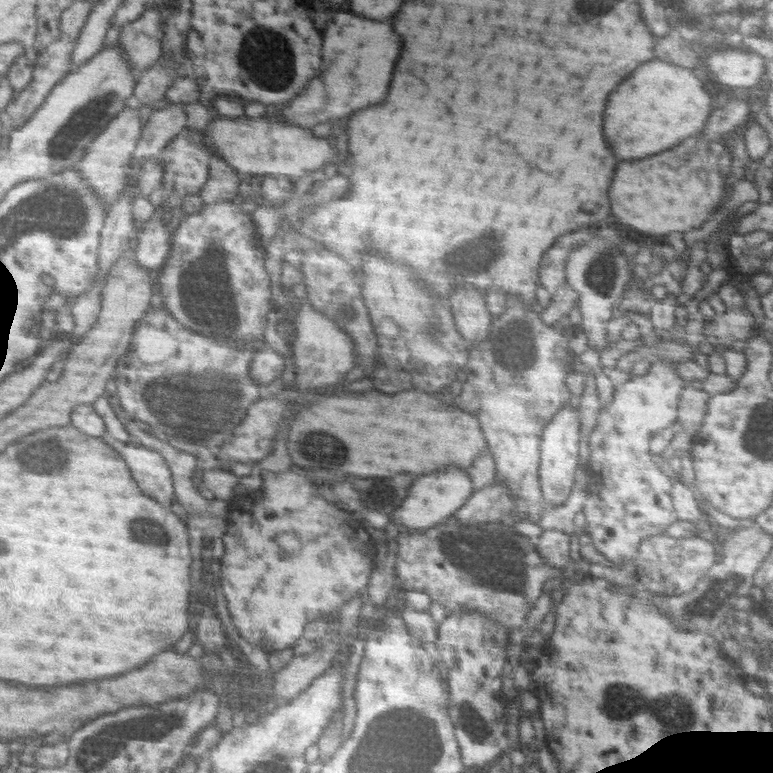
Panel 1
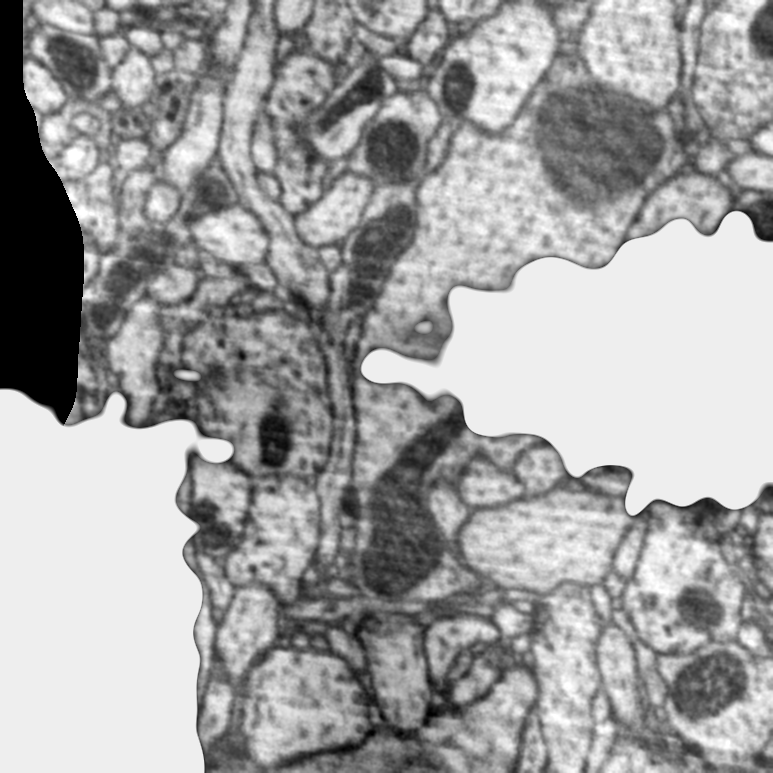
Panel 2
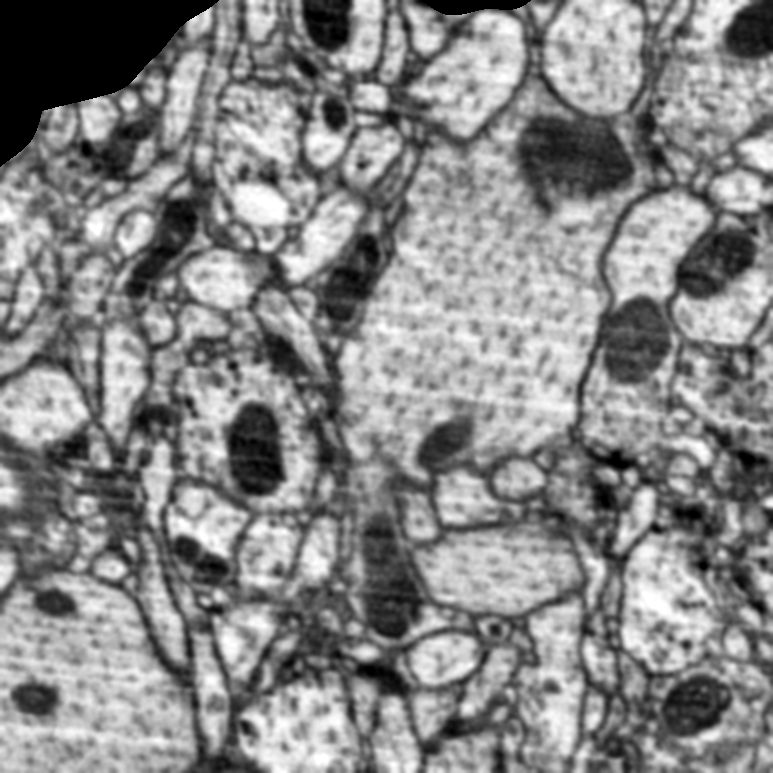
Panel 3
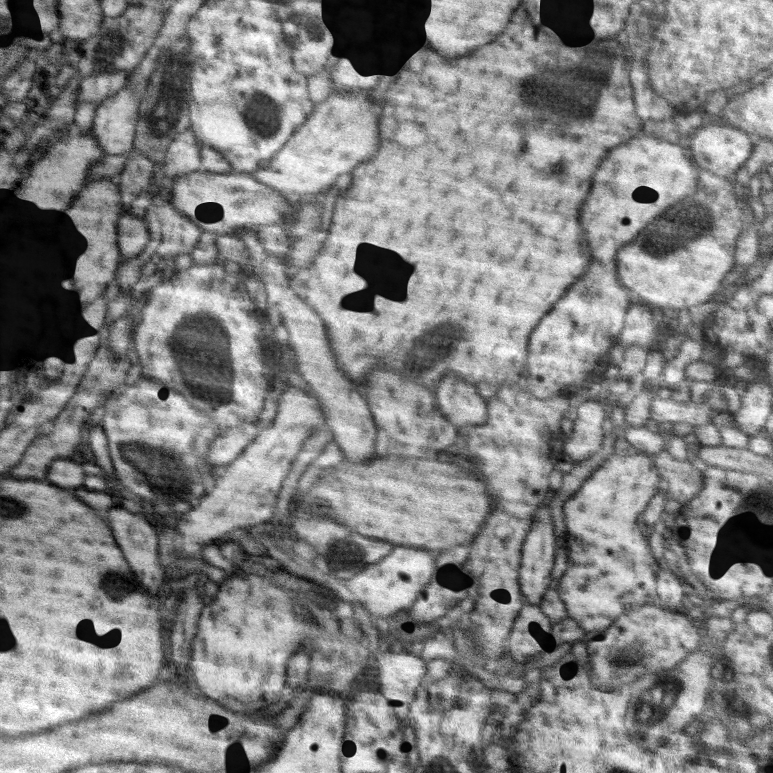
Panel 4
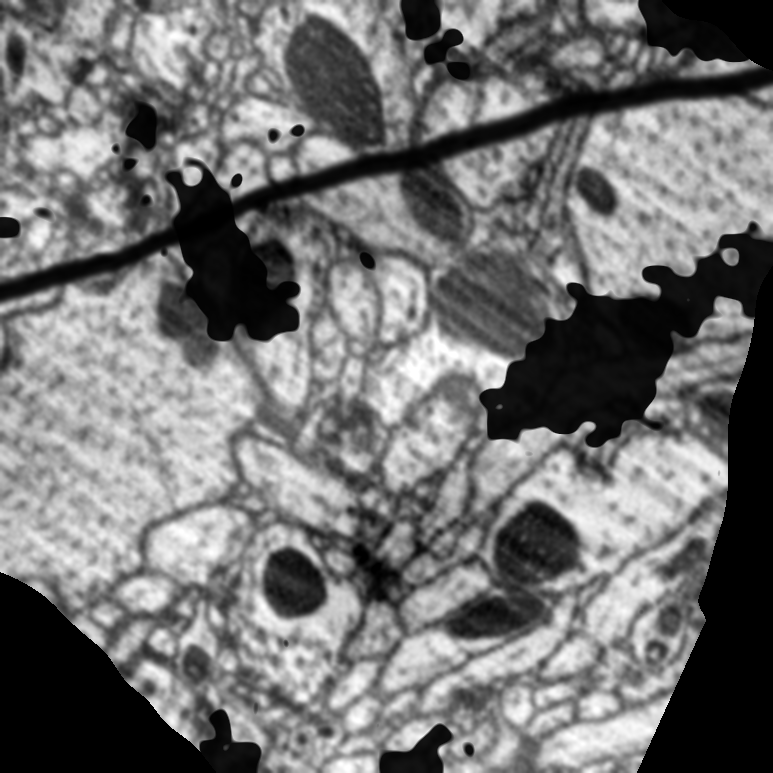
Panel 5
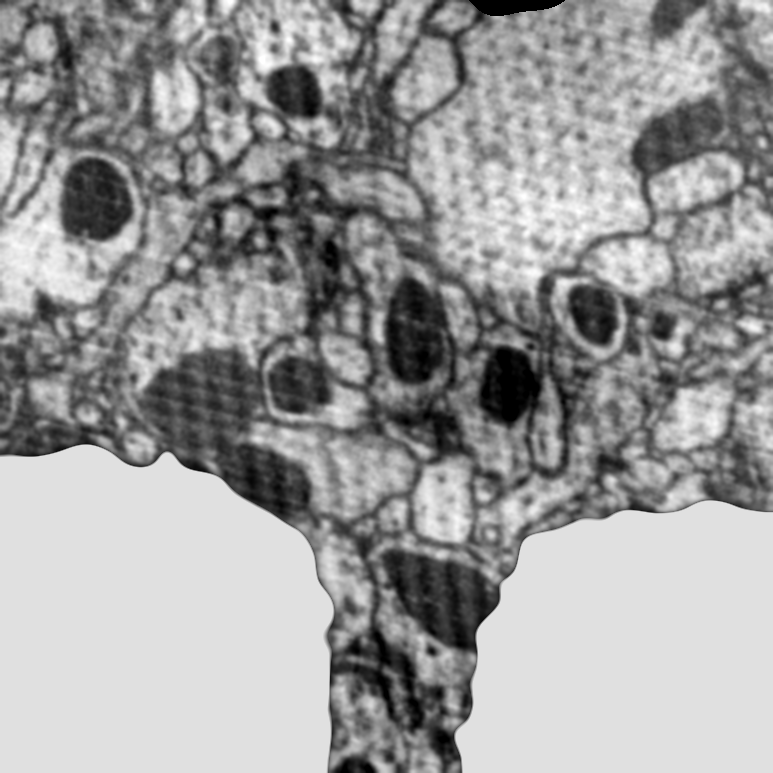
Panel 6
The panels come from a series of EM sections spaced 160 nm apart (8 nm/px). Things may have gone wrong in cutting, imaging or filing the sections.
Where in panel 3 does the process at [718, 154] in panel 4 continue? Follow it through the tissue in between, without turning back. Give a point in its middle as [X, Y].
[743, 191]

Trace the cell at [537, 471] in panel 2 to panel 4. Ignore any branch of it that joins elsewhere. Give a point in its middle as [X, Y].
[462, 404]

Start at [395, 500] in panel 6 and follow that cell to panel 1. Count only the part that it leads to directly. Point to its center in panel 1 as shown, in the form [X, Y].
[386, 495]

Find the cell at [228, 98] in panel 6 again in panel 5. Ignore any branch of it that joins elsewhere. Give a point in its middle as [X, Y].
[375, 568]

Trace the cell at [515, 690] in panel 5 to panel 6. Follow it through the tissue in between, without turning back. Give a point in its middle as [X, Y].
[41, 42]

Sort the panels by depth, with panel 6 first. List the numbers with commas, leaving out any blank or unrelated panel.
6, 5, 1, 4, 3, 2

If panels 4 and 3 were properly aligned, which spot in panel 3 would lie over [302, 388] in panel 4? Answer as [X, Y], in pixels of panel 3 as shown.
[354, 458]

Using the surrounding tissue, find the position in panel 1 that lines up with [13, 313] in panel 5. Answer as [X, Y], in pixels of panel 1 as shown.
[629, 159]

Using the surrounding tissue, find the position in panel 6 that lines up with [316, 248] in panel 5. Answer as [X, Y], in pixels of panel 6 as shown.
[379, 405]

